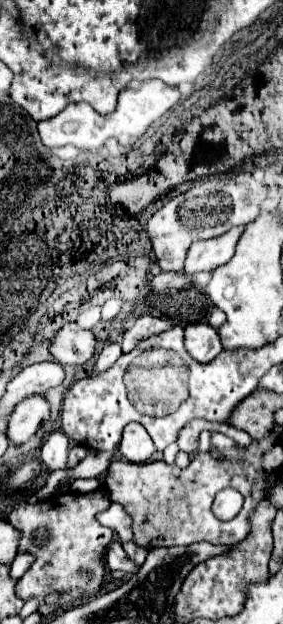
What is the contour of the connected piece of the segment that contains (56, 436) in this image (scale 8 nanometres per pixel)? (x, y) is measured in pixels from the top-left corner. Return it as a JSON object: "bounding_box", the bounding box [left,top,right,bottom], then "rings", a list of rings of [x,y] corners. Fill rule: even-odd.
{"bounding_box":[42,433,68,471],"rings":[[[52,433],[44,445],[42,445],[42,463],[56,471],[56,469],[66,469],[66,457],[68,457],[68,437],[64,433]]]}

